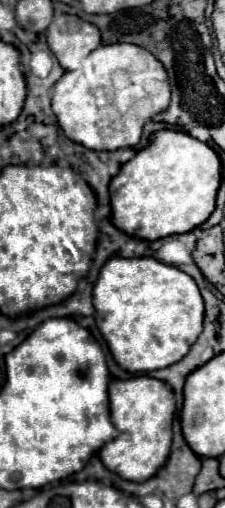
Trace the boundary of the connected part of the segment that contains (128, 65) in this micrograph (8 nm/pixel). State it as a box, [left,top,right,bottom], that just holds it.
[51,43,171,151]

